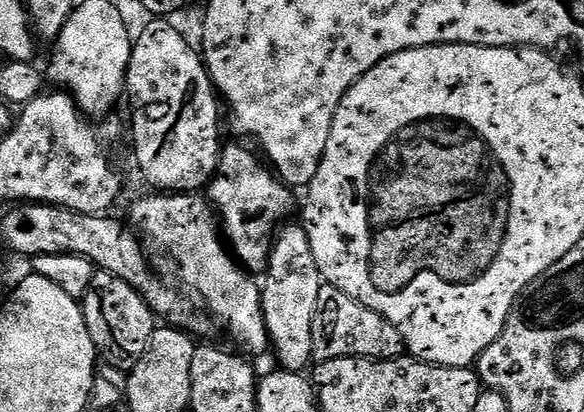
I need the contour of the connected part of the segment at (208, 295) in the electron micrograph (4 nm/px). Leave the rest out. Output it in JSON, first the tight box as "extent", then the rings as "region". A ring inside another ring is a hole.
{"extent":[128,192,271,355],"region":[[[150,192],[147,198],[140,199],[131,208],[128,222],[140,235],[149,257],[156,263],[157,273],[167,279],[179,278],[188,289],[195,290],[206,301],[205,309],[213,315],[216,322],[218,317],[219,324],[230,333],[230,338],[239,346],[235,346],[239,351],[250,355],[262,354],[265,350],[267,353],[271,349],[270,333],[262,311],[262,292],[259,283],[254,283],[257,281],[232,257],[220,233],[220,219],[214,207],[201,193]]]}

